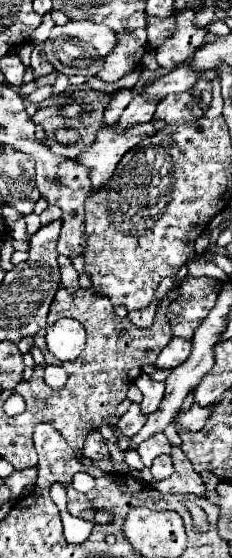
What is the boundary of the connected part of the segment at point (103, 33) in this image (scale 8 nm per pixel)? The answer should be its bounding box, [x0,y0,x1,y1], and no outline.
[43,20,117,78]

